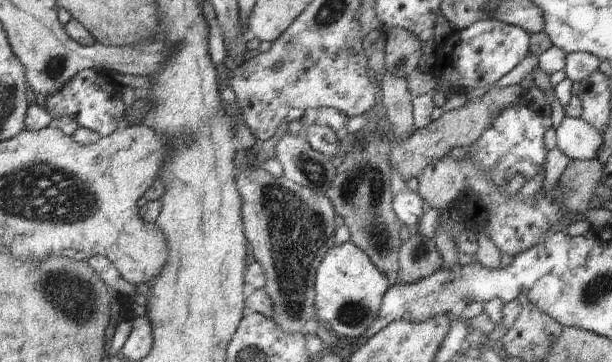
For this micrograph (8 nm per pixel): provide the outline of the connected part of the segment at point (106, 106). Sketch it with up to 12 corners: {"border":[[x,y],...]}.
{"border":[[80,71],[46,97],[100,137],[119,128],[125,105],[106,72]]}

